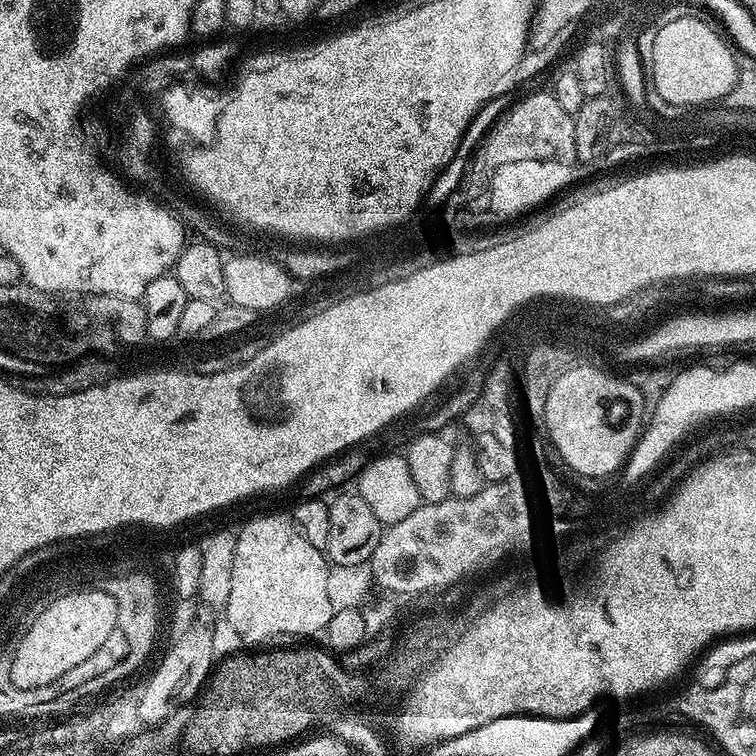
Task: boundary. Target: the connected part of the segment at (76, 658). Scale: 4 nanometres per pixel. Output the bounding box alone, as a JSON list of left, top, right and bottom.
[12,594,117,686]

